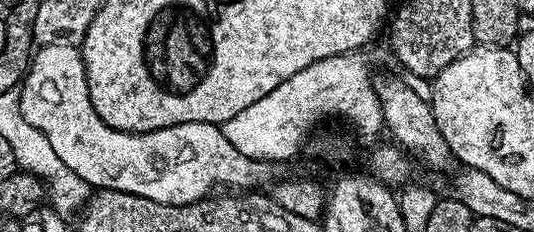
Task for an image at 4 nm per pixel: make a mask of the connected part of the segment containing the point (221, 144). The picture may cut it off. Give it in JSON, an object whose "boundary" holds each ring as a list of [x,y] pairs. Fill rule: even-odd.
{"boundary":[[[54,43],[53,45],[40,46],[31,56],[31,66],[27,68],[27,76],[23,78],[18,92],[21,113],[25,117],[25,121],[29,121],[29,125],[33,125],[33,129],[41,129],[41,133],[45,133],[45,141],[49,141],[49,145],[53,145],[53,153],[57,153],[57,157],[61,157],[61,161],[65,165],[69,165],[69,169],[73,169],[73,173],[77,173],[77,177],[81,177],[81,181],[85,181],[88,188],[133,193],[137,197],[149,197],[149,201],[161,201],[161,205],[189,205],[198,199],[206,199],[216,189],[259,189],[262,188],[259,187],[262,183],[268,182],[267,184],[270,184],[272,182],[272,164],[261,159],[245,157],[245,153],[241,153],[241,149],[237,149],[237,145],[233,145],[233,141],[229,141],[229,137],[225,137],[223,128],[218,123],[182,123],[165,129],[146,131],[140,135],[134,135],[128,131],[118,131],[109,125],[105,125],[105,121],[101,121],[97,109],[93,109],[93,101],[89,97],[89,85],[83,65],[83,56],[80,48],[74,43],[69,45]]]}

